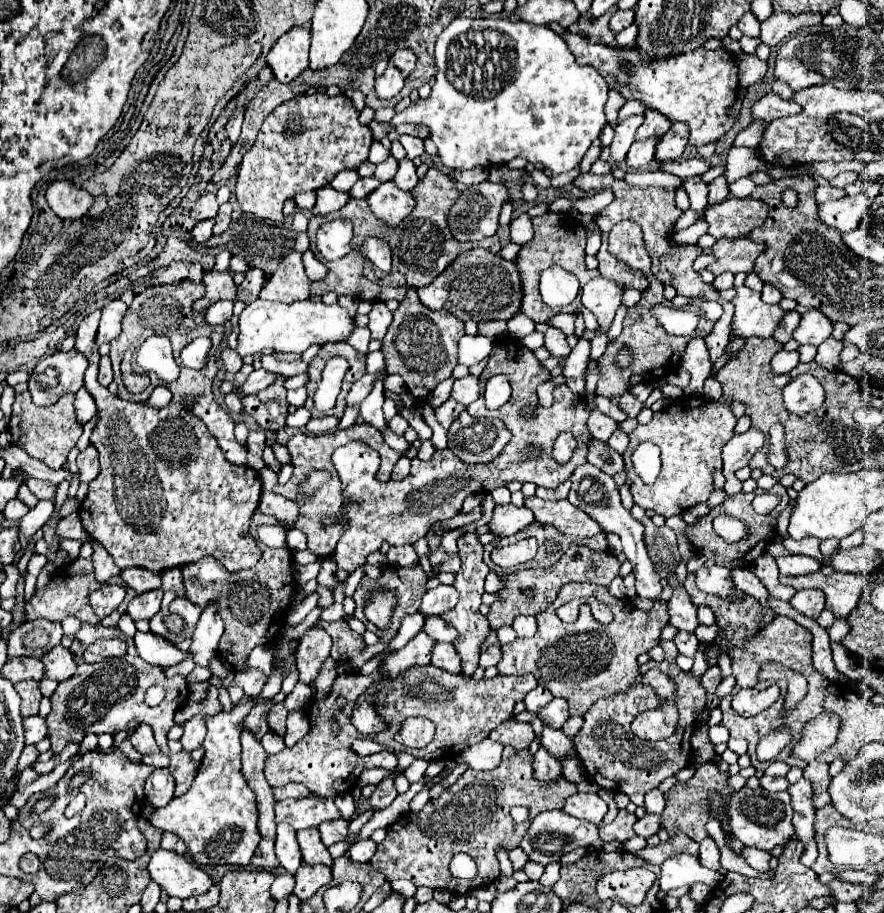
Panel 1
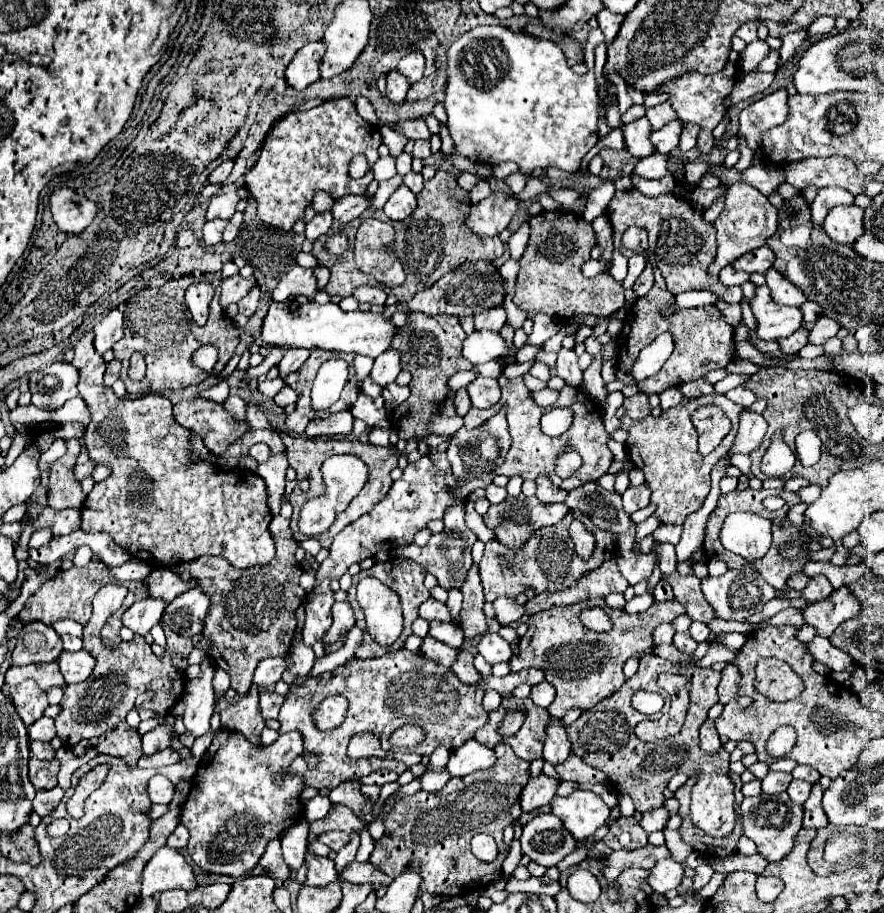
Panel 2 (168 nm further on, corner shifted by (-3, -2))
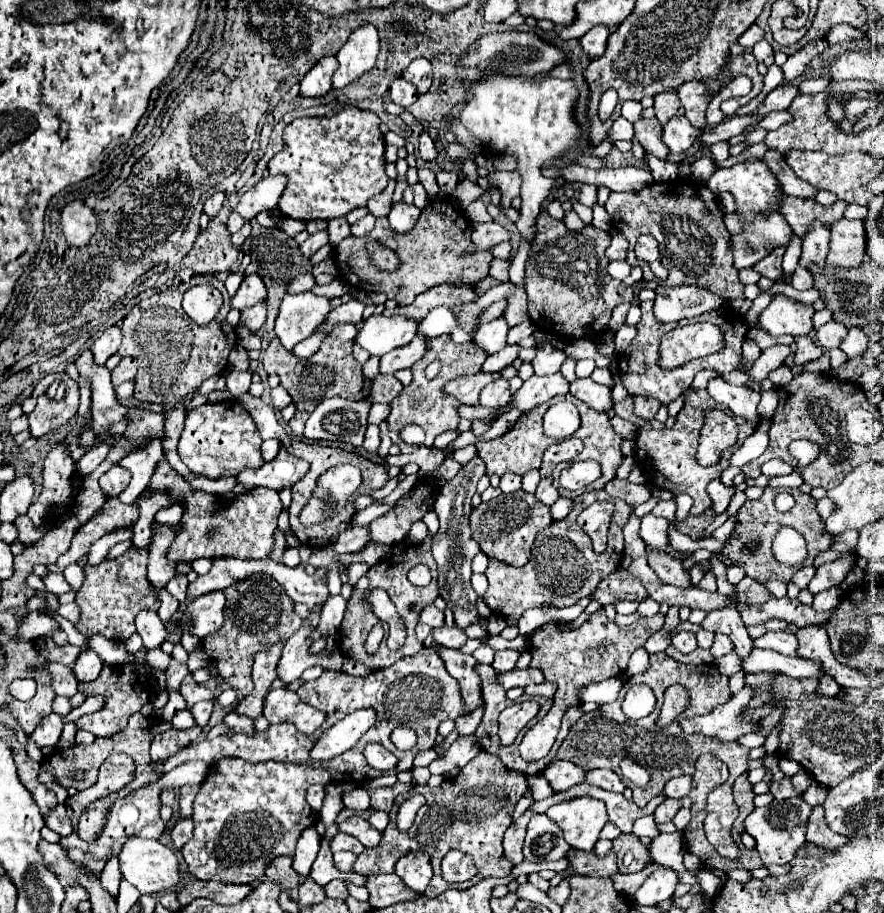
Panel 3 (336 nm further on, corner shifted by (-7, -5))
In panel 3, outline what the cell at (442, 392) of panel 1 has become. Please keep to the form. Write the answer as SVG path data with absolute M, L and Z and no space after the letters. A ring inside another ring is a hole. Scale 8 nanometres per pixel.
M506 345L500 353L490 355L490 357L484 361L482 371L484 371L484 373L496 373L496 371L500 371L500 369L508 367L514 359L518 359L520 349L522 349L520 345Z

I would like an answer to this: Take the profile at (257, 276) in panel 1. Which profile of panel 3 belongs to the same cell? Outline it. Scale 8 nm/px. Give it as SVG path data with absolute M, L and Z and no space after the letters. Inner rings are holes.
M258 303L258 305L242 311L240 323L246 329L250 329L250 331L258 331L264 325L264 319L266 319L266 305L264 303Z

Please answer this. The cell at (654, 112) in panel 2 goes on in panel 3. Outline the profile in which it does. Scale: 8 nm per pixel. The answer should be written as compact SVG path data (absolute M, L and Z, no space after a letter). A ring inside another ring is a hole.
M674 91L668 93L660 93L654 97L654 111L656 111L656 119L666 125L670 119L674 117L682 117L682 103L678 99L678 95Z

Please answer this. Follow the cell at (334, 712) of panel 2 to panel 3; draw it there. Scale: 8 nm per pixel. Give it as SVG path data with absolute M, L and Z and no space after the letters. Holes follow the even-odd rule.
M272 689L264 699L264 717L270 723L290 721L302 733L314 733L326 721L326 713L302 703L294 691Z

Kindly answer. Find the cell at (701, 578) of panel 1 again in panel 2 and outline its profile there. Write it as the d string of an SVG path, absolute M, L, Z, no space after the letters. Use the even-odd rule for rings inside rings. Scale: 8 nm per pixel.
M744 566L740 570L728 570L724 576L718 578L704 578L702 580L702 592L708 600L708 604L714 608L716 616L722 620L746 620L754 612L760 612L762 606L778 596L778 590L772 588L758 572L754 572L752 566Z

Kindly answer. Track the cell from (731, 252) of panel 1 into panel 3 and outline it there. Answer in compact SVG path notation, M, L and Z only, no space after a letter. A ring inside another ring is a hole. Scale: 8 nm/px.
M776 247L776 251L770 251L770 255L758 261L752 269L764 277L770 277L772 281L778 281L782 275L782 255L784 247Z

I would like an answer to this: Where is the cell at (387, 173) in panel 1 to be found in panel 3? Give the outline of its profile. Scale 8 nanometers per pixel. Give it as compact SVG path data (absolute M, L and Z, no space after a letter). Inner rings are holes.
M368 213L366 217L358 219L358 221L352 225L352 235L356 235L356 237L364 237L364 235L368 235L368 233L372 231L372 227L374 227L374 215Z

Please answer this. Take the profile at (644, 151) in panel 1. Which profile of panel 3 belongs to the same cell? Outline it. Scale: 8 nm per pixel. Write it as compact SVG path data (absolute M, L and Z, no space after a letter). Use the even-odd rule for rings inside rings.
M676 117L664 125L662 141L670 149L670 153L684 153L696 141L698 133L700 129L688 123L686 117Z

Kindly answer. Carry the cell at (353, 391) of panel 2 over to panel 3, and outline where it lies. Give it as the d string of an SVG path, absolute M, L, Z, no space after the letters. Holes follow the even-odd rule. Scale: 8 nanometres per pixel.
M338 325L322 343L322 347L310 357L310 359L296 359L290 351L286 351L278 339L274 339L268 349L262 355L262 363L266 373L276 373L280 377L280 385L290 393L294 405L296 405L296 415L290 419L292 433L296 437L302 437L304 433L304 423L308 415L314 411L314 407L328 397L346 397L350 401L362 401L370 395L372 383L364 379L362 375L362 365L354 359L352 355L352 339L356 335L354 325Z

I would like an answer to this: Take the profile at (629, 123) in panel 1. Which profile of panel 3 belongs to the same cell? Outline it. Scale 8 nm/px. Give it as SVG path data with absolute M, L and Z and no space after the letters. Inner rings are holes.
M638 119L634 123L634 131L636 131L636 141L644 147L646 153L666 161L668 157L668 147L662 143L662 125L658 123L658 119Z

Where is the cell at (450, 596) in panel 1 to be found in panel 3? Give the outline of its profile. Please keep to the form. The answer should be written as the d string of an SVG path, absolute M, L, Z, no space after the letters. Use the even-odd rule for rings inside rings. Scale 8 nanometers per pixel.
M428 605L420 613L420 623L426 623L430 627L442 627L444 625L444 613L436 609L434 605Z

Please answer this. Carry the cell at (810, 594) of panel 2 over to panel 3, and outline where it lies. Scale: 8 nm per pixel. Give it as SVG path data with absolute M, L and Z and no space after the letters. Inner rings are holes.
M846 555L846 557L840 557L836 561L824 563L822 567L816 569L816 575L808 585L808 591L812 595L818 595L820 591L826 591L830 587L840 585L844 581L844 577L848 575L848 571L852 569L854 561L856 561L856 555Z

